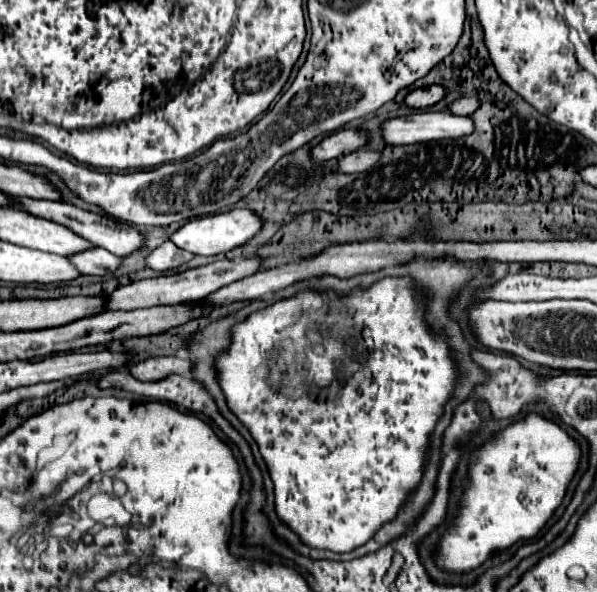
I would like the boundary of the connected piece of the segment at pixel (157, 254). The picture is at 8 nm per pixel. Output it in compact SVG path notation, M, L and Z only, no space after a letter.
M167 241L167 243L163 243L161 247L157 247L157 249L153 249L149 253L145 263L147 263L149 269L155 269L159 273L167 273L167 271L177 267L177 259L175 257L177 257L177 247L171 241Z

